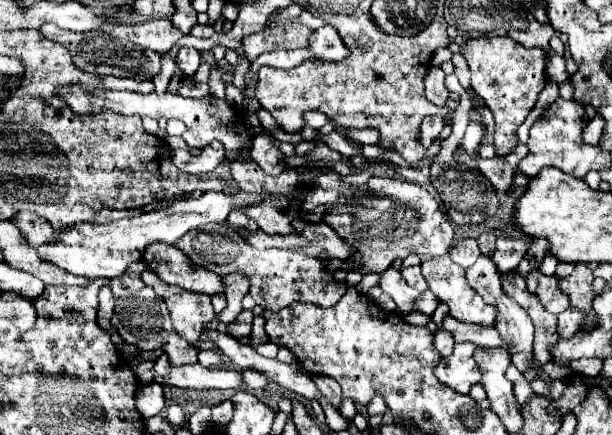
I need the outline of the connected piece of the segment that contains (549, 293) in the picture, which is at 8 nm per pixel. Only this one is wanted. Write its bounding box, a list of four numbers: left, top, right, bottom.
[525,269,569,315]

